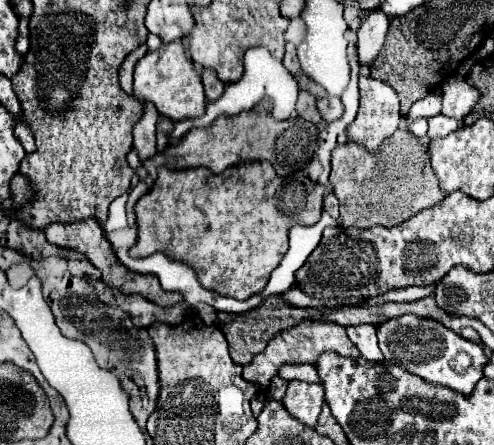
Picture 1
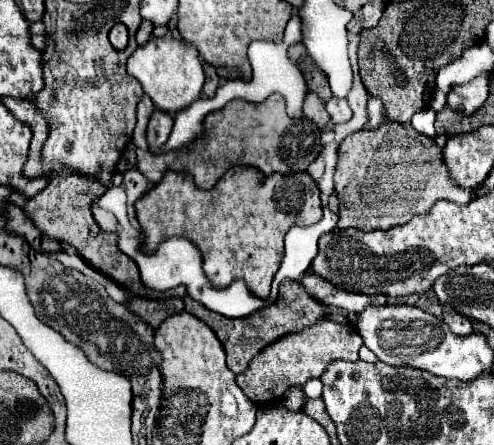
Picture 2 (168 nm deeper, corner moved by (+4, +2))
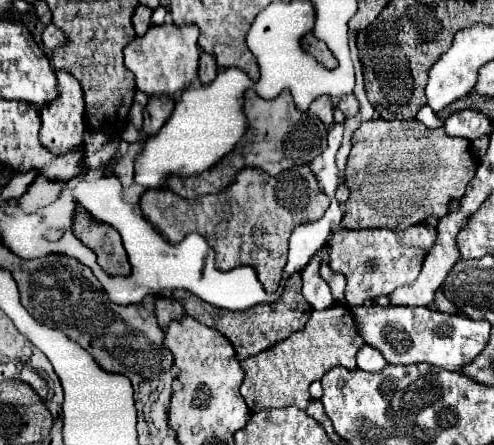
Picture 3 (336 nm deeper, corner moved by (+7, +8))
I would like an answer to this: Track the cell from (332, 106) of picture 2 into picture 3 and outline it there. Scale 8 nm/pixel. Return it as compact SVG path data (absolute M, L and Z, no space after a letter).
M349 94L349 96L341 96L341 100L339 100L339 110L345 114L345 116L355 116L357 112L359 112L359 102L357 102L357 98L353 96L353 94Z

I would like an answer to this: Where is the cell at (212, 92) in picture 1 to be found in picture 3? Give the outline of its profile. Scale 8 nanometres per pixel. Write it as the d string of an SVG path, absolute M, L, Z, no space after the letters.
M203 52L201 58L199 58L199 82L201 82L201 84L207 84L207 82L211 82L215 76L217 76L215 56Z

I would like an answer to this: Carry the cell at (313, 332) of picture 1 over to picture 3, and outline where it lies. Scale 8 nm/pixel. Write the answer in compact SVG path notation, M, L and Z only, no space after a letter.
M331 306L321 312L313 312L305 330L291 334L287 340L271 346L269 350L259 352L241 360L245 370L245 380L241 384L241 396L245 398L249 410L255 414L269 408L285 408L295 404L301 410L309 406L309 384L321 380L329 368L343 366L355 370L355 354L365 344L361 334L355 328L353 312L347 306Z

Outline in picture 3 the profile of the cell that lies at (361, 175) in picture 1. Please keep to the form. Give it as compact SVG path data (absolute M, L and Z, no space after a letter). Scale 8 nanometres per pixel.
M377 118L365 122L353 134L353 150L345 170L345 184L351 188L351 196L343 204L343 224L349 230L405 230L429 216L441 218L449 212L449 204L465 194L477 164L471 142L451 138L443 128L429 130L419 120L385 122Z

